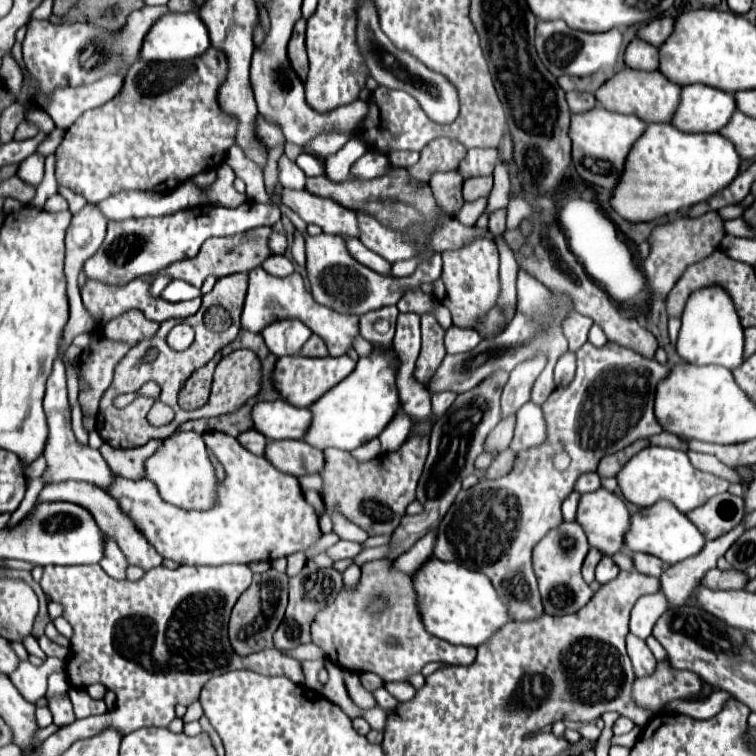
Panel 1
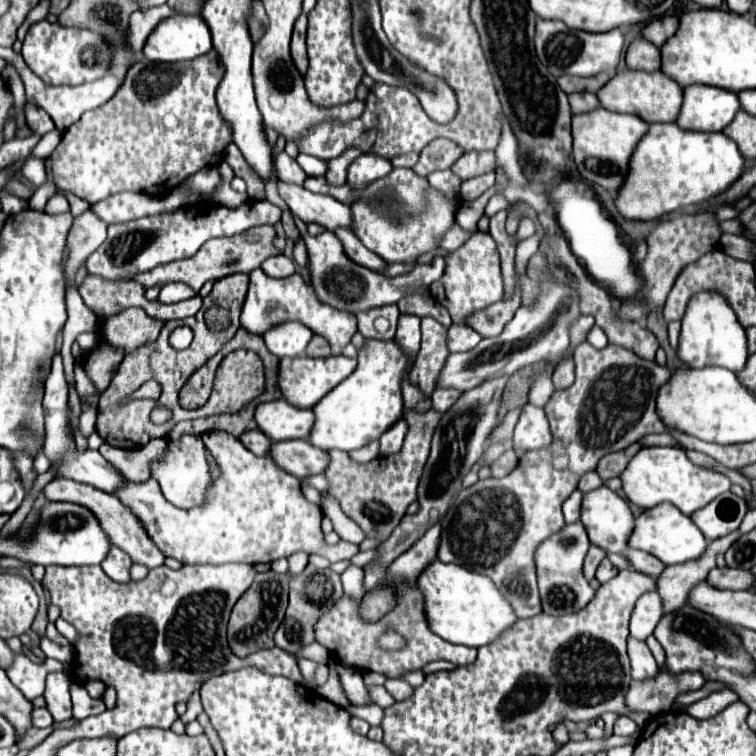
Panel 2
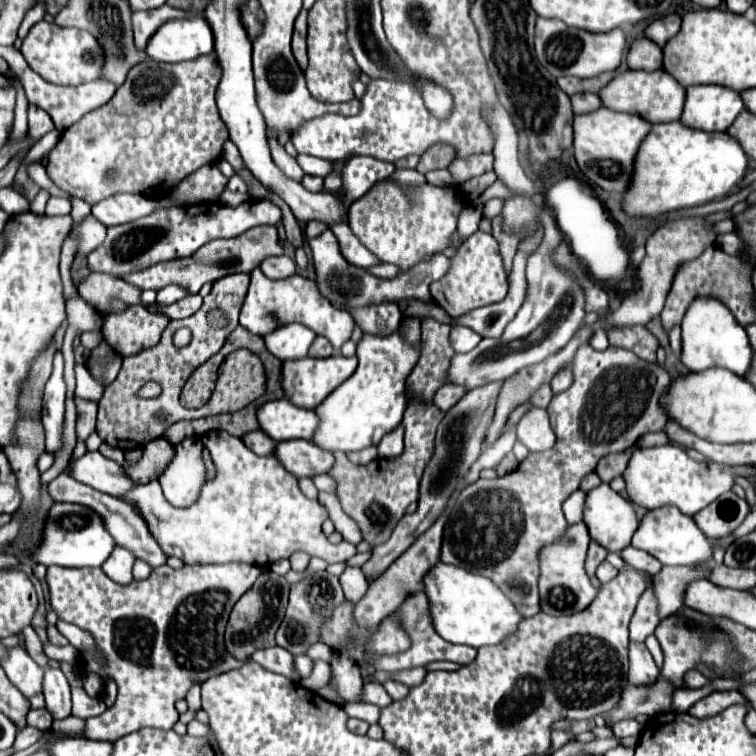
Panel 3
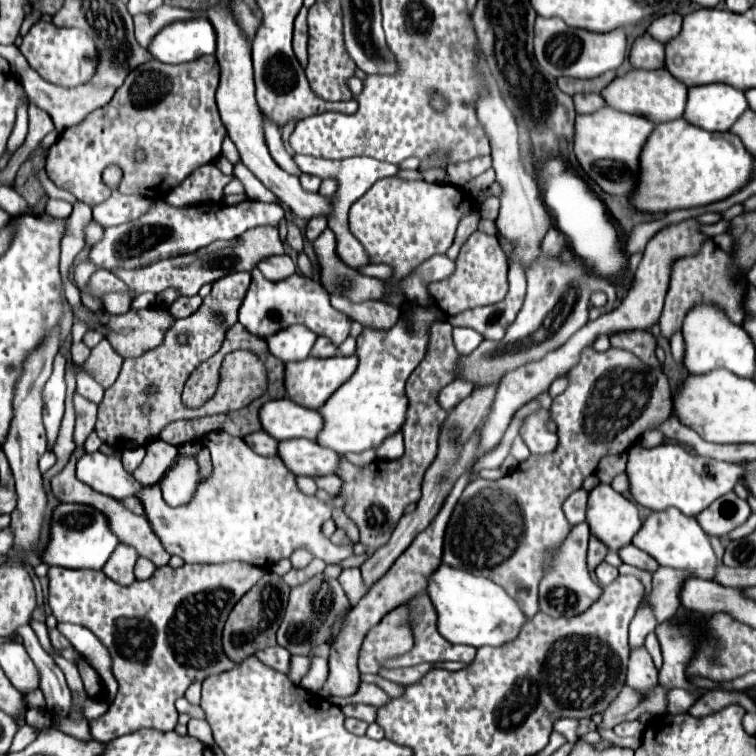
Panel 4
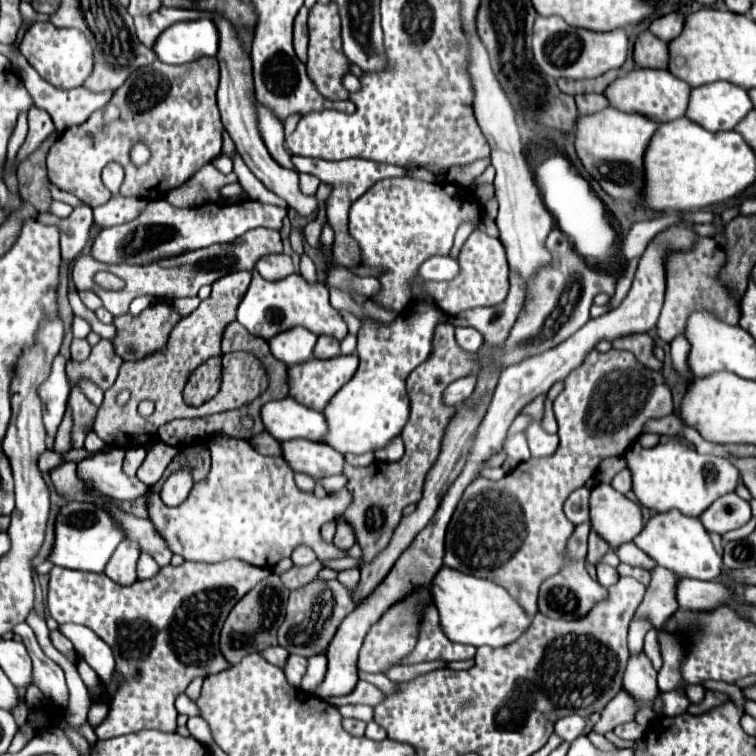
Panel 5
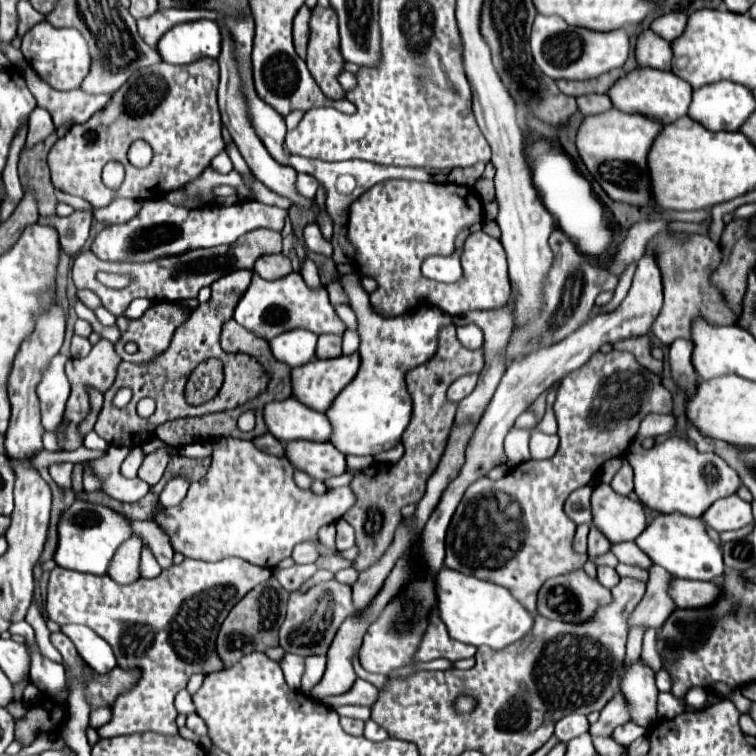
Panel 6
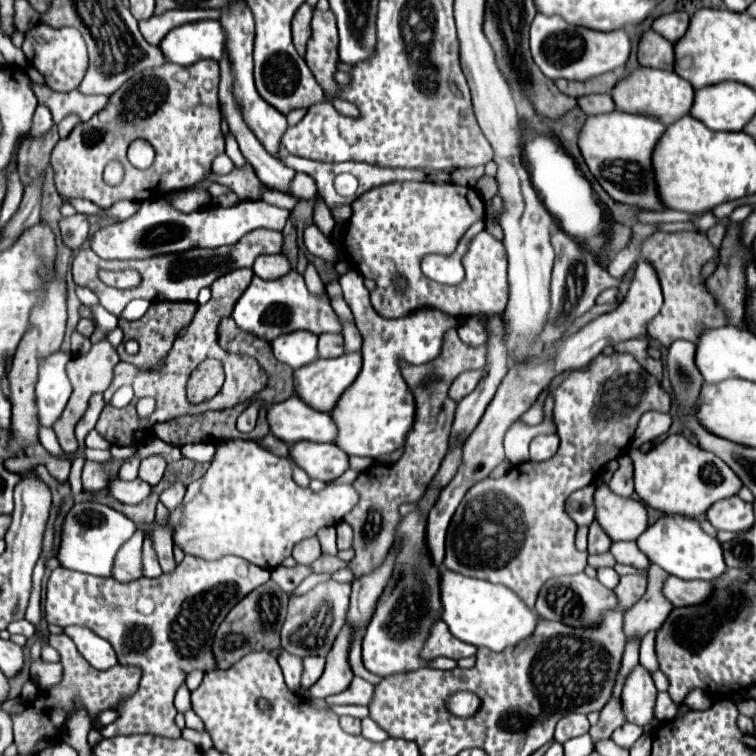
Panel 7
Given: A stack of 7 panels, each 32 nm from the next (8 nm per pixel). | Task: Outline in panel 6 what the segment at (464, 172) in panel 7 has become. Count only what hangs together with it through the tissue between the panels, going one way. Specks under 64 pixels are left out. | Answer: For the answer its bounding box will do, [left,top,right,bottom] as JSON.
[448,164,486,188]

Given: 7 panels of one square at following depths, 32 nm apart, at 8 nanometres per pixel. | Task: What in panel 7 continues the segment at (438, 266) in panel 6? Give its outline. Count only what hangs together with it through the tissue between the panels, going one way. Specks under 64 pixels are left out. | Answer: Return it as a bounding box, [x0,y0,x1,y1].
[422,242,466,284]

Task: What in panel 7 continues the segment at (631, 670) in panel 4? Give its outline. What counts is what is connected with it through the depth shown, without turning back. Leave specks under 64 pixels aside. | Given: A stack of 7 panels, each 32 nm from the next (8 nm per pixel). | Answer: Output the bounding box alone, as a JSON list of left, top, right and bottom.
[622,664,656,726]

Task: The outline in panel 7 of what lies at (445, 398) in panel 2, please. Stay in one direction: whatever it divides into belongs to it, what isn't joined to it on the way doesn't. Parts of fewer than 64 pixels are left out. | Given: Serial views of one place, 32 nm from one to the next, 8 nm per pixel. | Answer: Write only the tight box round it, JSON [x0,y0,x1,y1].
[448,370,484,402]

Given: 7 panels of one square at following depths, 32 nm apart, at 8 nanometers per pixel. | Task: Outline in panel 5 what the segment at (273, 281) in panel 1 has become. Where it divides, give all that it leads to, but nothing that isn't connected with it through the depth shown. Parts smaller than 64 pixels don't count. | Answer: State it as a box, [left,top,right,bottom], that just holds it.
[238,270,348,342]

